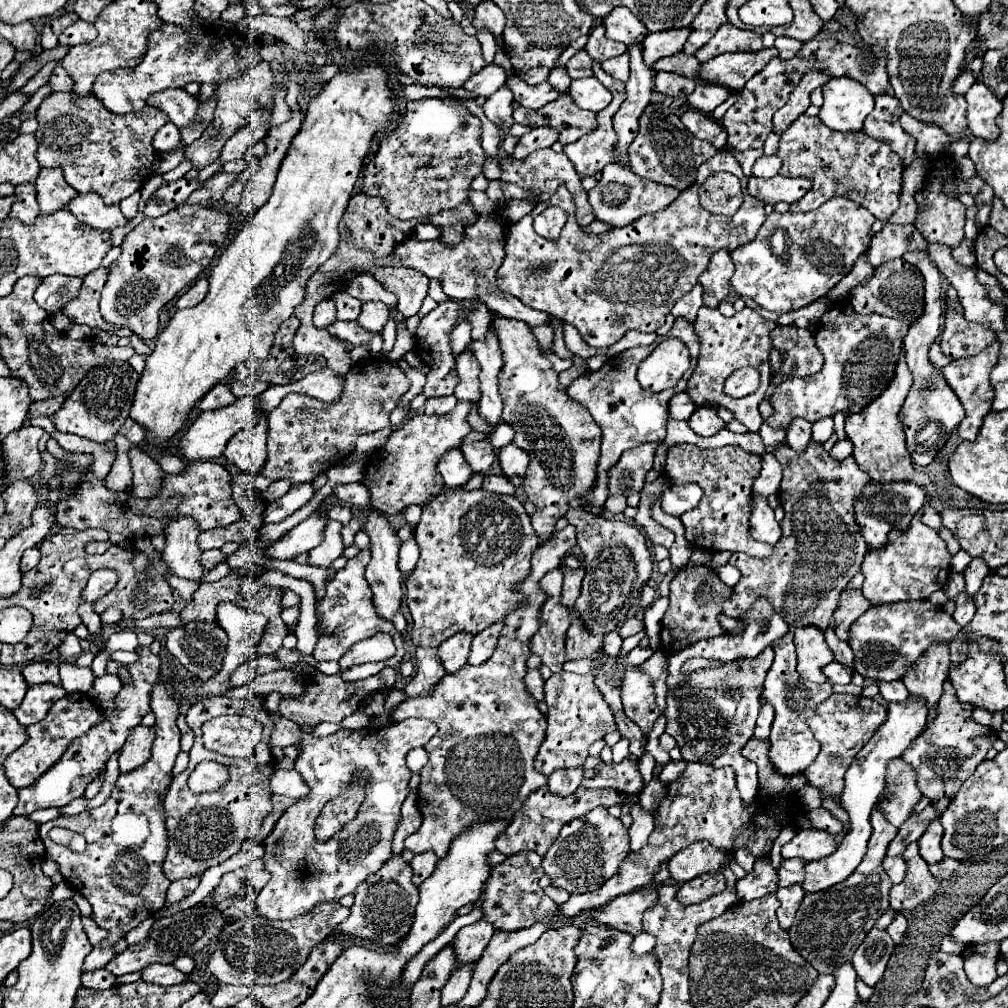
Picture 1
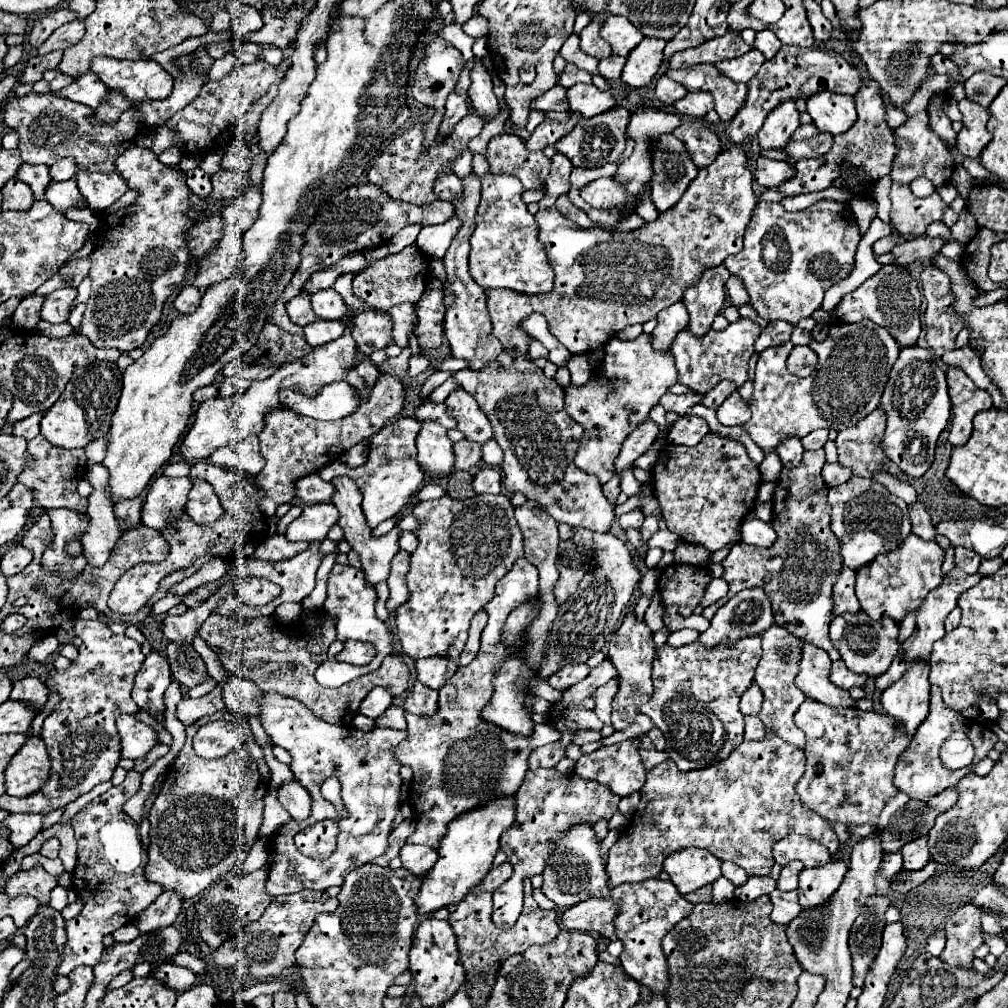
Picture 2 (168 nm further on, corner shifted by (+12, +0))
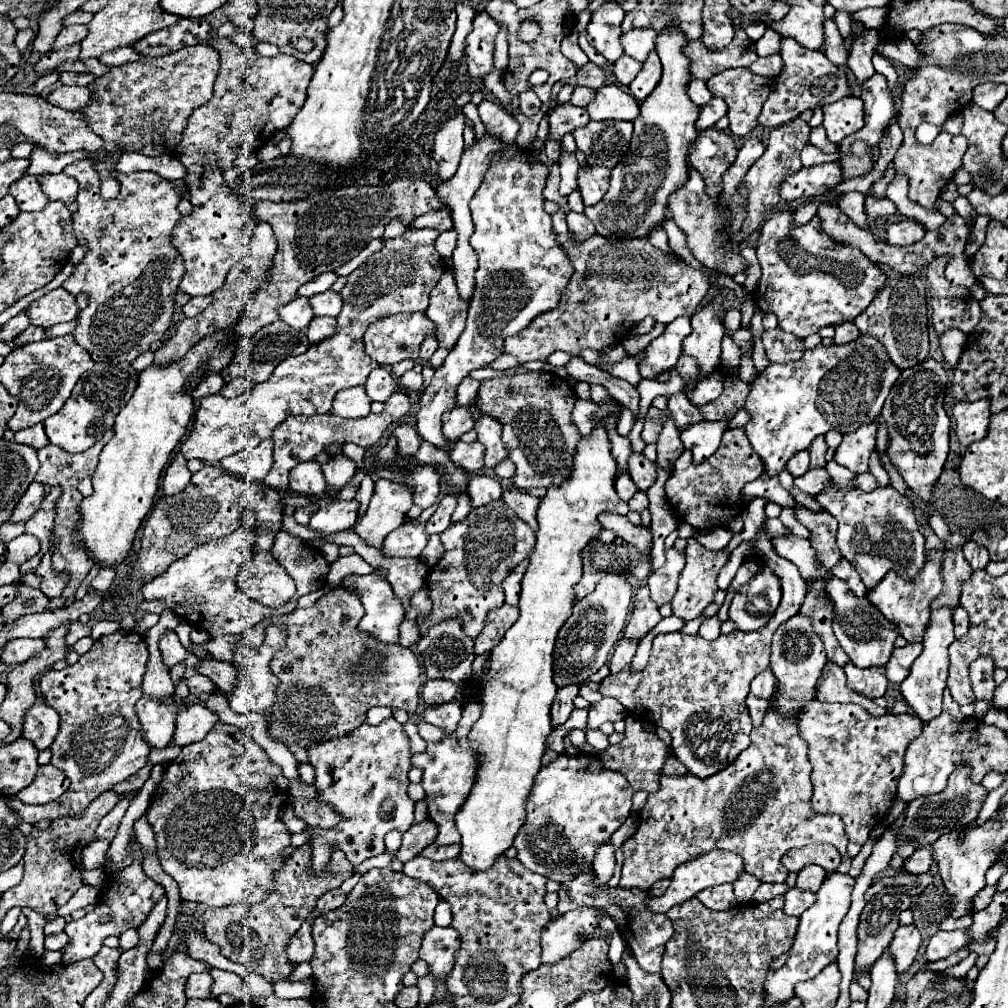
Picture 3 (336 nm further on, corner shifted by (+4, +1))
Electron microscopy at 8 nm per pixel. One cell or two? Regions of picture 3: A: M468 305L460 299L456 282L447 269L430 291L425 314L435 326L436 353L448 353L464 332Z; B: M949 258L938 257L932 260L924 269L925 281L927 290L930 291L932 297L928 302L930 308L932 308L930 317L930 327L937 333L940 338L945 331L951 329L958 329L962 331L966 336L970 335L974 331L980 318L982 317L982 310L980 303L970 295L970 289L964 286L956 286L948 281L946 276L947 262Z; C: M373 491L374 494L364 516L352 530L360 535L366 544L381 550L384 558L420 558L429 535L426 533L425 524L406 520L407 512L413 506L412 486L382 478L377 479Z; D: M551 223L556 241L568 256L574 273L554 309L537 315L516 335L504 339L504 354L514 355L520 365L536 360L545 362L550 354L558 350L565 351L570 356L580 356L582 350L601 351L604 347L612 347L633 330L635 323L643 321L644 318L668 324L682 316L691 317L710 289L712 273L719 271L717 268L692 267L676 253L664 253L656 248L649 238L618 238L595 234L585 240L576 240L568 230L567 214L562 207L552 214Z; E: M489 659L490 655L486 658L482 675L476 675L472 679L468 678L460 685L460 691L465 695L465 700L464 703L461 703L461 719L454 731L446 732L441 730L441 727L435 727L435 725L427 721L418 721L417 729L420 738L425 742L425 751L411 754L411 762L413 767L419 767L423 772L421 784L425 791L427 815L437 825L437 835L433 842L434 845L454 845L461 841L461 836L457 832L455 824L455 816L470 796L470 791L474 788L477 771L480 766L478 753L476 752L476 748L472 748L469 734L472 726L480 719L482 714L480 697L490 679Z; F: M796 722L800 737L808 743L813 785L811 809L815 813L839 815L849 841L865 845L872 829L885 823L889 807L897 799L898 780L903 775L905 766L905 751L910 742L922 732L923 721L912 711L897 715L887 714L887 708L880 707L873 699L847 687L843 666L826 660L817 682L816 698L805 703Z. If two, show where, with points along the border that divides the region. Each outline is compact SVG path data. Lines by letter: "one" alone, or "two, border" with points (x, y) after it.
A: one
B: one
C: two, border (406, 520), (383, 539), (380, 544), (381, 549)
D: one
E: one
F: two, border (816, 698), (826, 702), (857, 703), (871, 714), (886, 714)

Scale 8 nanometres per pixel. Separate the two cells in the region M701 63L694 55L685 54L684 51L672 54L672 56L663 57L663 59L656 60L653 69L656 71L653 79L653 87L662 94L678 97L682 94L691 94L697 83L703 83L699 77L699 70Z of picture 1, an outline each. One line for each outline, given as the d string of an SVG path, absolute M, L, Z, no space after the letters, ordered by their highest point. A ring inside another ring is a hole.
M684 51L656 60L656 63L653 65L653 69L656 72L674 72L681 76L687 76L689 79L695 80L697 83L703 83L699 77L700 68L701 63L699 60L697 60L694 55L685 54Z
M658 71L654 75L653 87L662 94L678 97L682 94L691 94L697 85L695 80L689 79L687 76L681 76L674 72Z

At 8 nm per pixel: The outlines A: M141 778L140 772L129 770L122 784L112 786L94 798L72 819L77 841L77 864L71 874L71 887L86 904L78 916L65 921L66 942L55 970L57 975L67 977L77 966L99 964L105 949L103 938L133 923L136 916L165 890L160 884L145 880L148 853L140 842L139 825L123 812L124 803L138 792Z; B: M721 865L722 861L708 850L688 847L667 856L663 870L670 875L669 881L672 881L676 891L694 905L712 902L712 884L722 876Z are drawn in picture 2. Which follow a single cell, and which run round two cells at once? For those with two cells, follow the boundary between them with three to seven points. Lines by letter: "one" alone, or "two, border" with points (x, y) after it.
A: one
B: two, border (711, 884), (703, 885), (684, 896)

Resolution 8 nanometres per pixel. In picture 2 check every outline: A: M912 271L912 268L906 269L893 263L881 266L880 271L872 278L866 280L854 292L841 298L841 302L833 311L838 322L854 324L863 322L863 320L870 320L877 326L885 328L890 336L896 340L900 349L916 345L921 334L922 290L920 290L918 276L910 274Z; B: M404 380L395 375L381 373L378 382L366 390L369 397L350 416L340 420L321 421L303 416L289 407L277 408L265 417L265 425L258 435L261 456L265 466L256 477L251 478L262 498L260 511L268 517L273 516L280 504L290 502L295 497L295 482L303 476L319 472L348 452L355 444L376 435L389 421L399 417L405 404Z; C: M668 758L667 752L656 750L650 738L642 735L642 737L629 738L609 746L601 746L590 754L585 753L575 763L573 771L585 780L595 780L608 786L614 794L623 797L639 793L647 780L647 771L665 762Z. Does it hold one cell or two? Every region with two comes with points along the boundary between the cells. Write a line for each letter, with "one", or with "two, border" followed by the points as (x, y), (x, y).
A: one
B: one
C: two, border (641, 737), (639, 745), (640, 757), (643, 766), (647, 770)

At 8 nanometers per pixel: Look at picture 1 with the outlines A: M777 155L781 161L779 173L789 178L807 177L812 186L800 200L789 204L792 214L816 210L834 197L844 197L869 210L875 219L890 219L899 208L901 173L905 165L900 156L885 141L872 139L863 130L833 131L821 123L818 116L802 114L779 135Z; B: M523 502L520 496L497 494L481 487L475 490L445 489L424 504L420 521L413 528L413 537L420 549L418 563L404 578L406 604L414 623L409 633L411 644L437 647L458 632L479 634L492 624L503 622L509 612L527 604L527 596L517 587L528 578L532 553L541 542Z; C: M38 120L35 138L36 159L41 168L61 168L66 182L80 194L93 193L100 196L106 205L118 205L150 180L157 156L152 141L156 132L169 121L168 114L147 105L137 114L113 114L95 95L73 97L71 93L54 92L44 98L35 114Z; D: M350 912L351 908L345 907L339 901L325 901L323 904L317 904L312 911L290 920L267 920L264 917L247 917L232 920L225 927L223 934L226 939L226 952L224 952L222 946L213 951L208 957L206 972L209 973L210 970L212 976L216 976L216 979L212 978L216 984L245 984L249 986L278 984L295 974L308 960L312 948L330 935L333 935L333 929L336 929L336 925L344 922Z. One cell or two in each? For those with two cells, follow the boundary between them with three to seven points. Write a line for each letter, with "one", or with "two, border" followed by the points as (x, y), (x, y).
A: one
B: one
C: one
D: one

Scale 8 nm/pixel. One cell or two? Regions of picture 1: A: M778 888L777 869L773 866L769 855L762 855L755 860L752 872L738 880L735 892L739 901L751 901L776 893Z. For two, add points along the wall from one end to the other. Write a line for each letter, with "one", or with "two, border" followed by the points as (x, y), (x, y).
A: one

